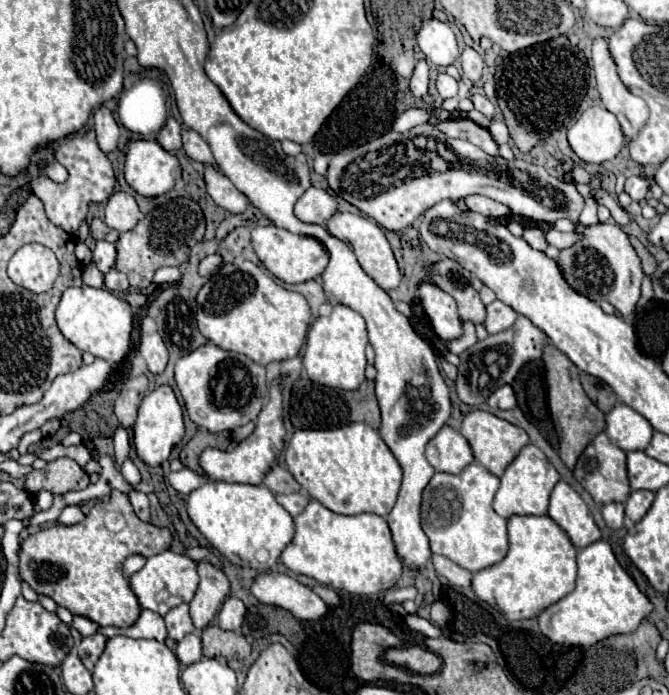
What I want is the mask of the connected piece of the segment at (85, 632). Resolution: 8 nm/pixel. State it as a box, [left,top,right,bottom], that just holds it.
[72,615,98,637]

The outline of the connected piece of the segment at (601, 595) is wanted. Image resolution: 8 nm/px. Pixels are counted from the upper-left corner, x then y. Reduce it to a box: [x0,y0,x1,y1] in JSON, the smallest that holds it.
[538,541,652,647]

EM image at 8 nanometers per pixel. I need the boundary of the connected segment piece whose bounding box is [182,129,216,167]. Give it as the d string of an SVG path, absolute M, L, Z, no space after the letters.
M192 129L182 131L182 141L184 141L184 151L190 159L200 161L200 163L212 163L216 167L216 161L212 159L210 145Z

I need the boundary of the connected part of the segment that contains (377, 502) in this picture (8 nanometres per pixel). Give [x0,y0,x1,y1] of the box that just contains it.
[284,423,402,517]

